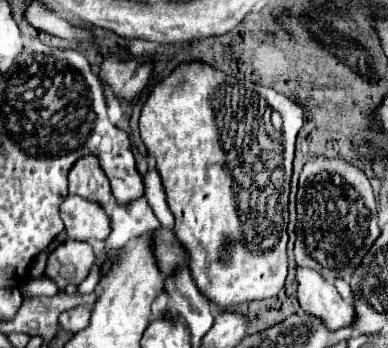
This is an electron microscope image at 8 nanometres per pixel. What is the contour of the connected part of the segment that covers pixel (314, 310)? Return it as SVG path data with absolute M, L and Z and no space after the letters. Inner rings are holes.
M297 268L299 304L305 314L319 318L329 330L341 330L355 322L355 308L343 302L337 288L327 284L317 272Z

